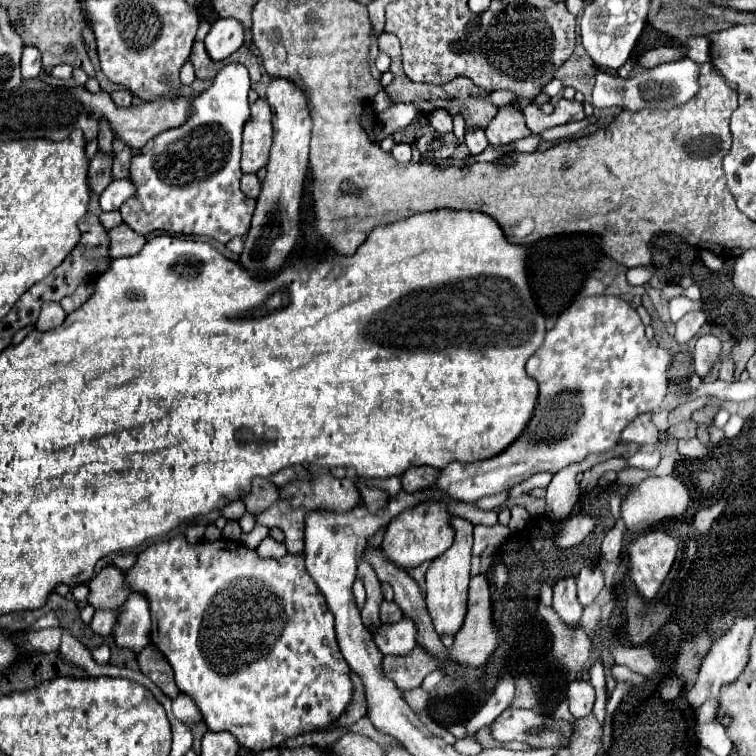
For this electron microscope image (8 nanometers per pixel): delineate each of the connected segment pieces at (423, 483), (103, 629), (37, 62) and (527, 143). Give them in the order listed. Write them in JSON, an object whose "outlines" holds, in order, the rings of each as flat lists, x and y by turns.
{"outlines":[[[412,467,402,475,402,489,406,493,416,493,430,487,438,477,438,469,432,467]],[[96,611,90,621,90,629,98,635,110,635,116,619,118,619,118,611]],[[24,47,22,53,22,77,32,79,38,77,42,71,42,55,36,47]],[[530,135,510,147,504,147,504,149,516,149,516,151,538,151,542,147,542,139,538,135]]]}

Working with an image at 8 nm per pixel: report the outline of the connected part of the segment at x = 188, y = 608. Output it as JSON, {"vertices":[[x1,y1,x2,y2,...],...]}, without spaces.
{"vertices":[[180,533,168,541,158,541,158,543,150,545,148,549,144,549,138,555,134,567,124,571,124,583,132,593,138,591,148,599,150,615,152,615,152,643,162,651,162,655,172,665,174,675,176,675,176,685,180,687,182,693,186,693,188,697,194,699,208,729,228,731,240,741,242,747,252,749,252,751,264,751,264,749,278,747,284,739,294,737,298,733,326,729,348,707,348,701,352,697,352,681,348,675,348,671,350,671,348,663,344,661,344,657,338,649,338,643,336,643,334,615,326,607,324,595,316,587,312,577,308,575,302,555,288,553,282,559,268,559,268,557,264,559,256,551,246,549,240,541,232,541,232,539,222,537,218,541,200,541,196,545,190,545,186,541,184,533]]}

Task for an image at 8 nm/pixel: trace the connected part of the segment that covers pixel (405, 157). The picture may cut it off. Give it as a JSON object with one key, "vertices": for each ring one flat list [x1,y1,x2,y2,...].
{"vertices":[[398,143,394,145,392,149,392,157,398,161,398,163,408,163,410,157,412,157,412,147,408,143]]}

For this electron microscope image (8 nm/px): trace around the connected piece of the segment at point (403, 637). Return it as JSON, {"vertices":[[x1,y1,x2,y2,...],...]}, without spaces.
{"vertices":[[402,617,398,623,380,625,374,633,374,643,382,655,408,655,416,647,416,625]]}

